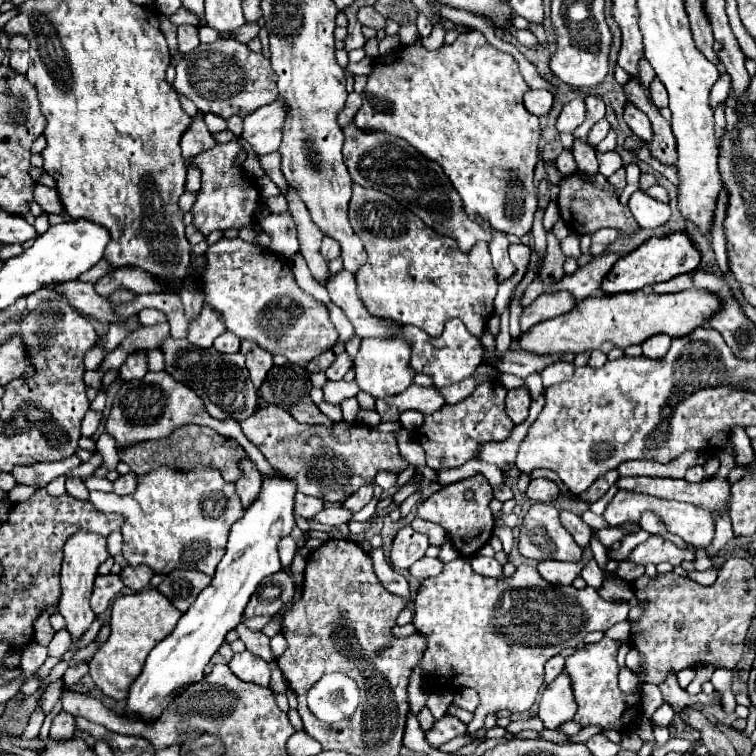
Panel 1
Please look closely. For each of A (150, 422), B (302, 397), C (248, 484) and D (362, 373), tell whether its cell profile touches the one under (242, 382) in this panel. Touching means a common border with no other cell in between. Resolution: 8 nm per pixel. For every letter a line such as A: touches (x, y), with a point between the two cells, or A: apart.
A: touches (199, 397)
B: touches (258, 395)
C: apart
D: apart

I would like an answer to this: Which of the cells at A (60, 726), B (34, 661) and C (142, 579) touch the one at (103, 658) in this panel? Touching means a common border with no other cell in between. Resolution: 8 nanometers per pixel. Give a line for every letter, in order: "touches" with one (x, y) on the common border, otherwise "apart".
A: apart
B: apart
C: touches (139, 591)

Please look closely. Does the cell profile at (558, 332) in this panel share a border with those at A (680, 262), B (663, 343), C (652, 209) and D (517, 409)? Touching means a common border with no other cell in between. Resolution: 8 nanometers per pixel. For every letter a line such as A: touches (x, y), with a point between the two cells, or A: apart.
A: touches (625, 291)
B: touches (654, 335)
C: apart
D: apart

